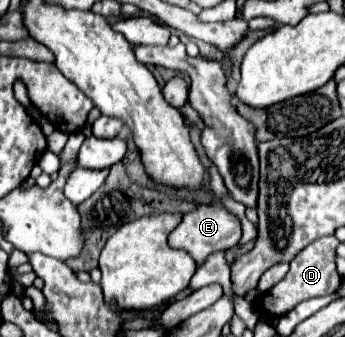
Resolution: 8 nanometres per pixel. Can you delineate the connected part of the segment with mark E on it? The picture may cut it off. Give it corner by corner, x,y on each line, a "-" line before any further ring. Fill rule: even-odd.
201,204
195,210
187,212
181,220
181,224
169,234
169,244
173,248
187,250
193,258
197,258
197,264
201,266
203,260
225,248
233,248
241,240
241,222
235,214
231,214
225,206
211,206
211,204

